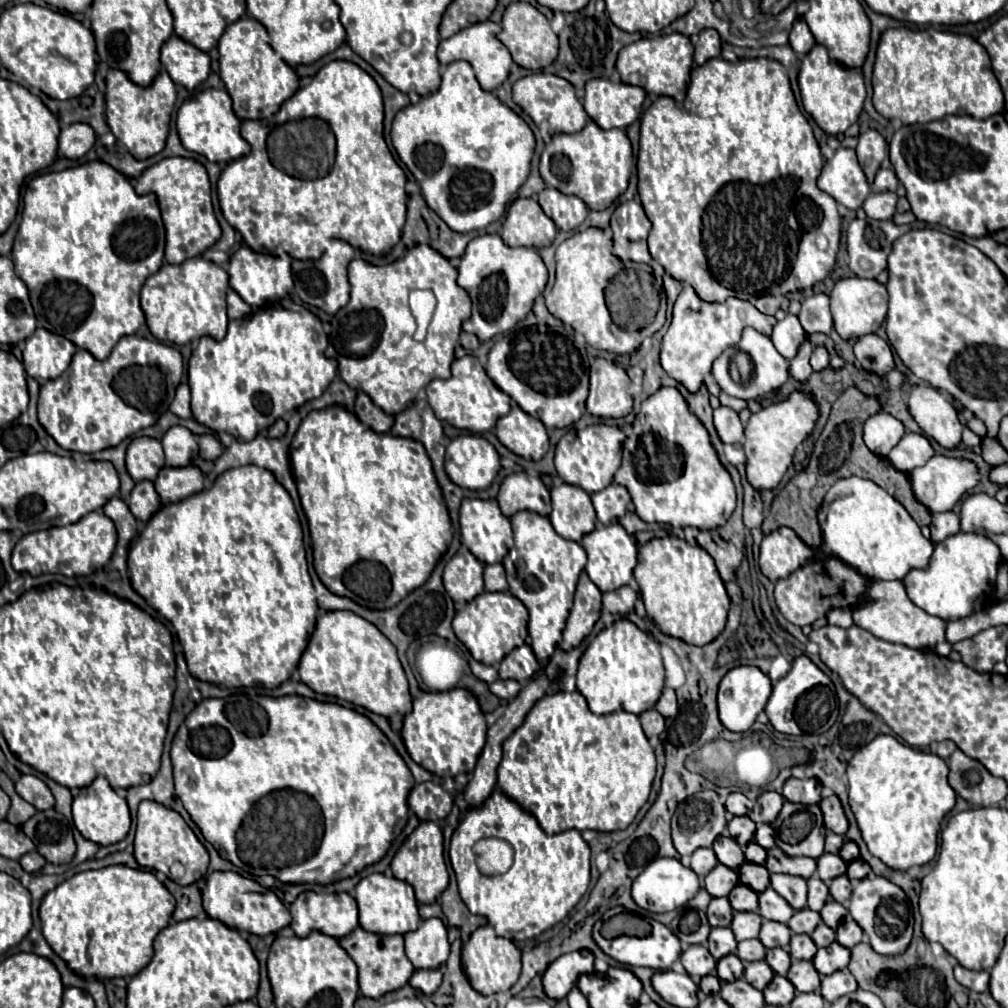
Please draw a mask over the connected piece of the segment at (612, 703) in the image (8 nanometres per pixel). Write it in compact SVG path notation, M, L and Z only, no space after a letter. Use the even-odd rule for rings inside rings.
M628 618L616 620L612 626L604 628L584 650L578 664L576 688L580 694L584 694L594 714L610 714L616 710L642 714L656 704L664 688L660 644L656 644L650 634L640 630Z

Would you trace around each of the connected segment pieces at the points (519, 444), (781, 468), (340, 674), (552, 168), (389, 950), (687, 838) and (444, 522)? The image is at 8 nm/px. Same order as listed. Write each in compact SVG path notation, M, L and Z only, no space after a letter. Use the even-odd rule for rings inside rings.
M516 402L496 424L498 440L526 460L540 460L548 450L548 432L542 420L526 414Z
M796 390L786 400L770 404L760 412L752 414L744 430L744 452L748 458L748 480L756 490L766 490L778 486L784 472L792 464L796 446L804 442L818 422L820 406L810 392Z
M350 610L320 614L316 630L300 658L298 672L302 682L314 692L348 700L374 714L390 718L392 714L408 714L412 710L408 680L394 644L372 622Z
M590 120L580 132L552 136L540 156L540 174L548 186L582 198L590 210L604 210L628 188L632 160L632 146L622 128L604 130Z
M358 926L348 936L340 938L338 942L352 956L352 960L358 966L358 984L360 984L360 990L364 996L380 998L386 992L398 990L410 980L410 976L414 972L414 966L404 952L404 938L400 934L390 934L390 936L388 934L372 934Z
M702 790L688 796L672 816L672 842L682 856L690 856L696 848L712 846L726 828L726 808L714 790Z
M336 404L324 410L314 410L302 420L290 446L290 462L296 472L294 480L300 492L300 502L310 524L314 568L330 592L356 598L356 594L348 592L344 586L342 576L358 560L374 560L388 568L392 592L384 600L382 608L398 604L404 596L408 596L408 592L420 588L420 584L428 580L440 556L452 542L452 524L432 462L418 440L392 436L390 432L372 432L356 418L356 414Z

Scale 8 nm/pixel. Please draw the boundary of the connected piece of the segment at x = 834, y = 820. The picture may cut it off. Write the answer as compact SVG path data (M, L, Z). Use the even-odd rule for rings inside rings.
M830 796L830 798L824 798L820 802L820 808L822 808L822 814L824 814L824 826L836 834L846 834L848 830L848 820L844 816L844 810L842 810L842 804L838 800L838 796Z

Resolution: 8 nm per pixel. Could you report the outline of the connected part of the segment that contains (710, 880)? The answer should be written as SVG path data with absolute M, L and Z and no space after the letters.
M718 864L718 866L704 878L704 884L706 884L706 892L708 892L710 896L714 896L714 898L718 898L718 896L728 896L730 890L738 884L738 874L736 874L736 870Z

